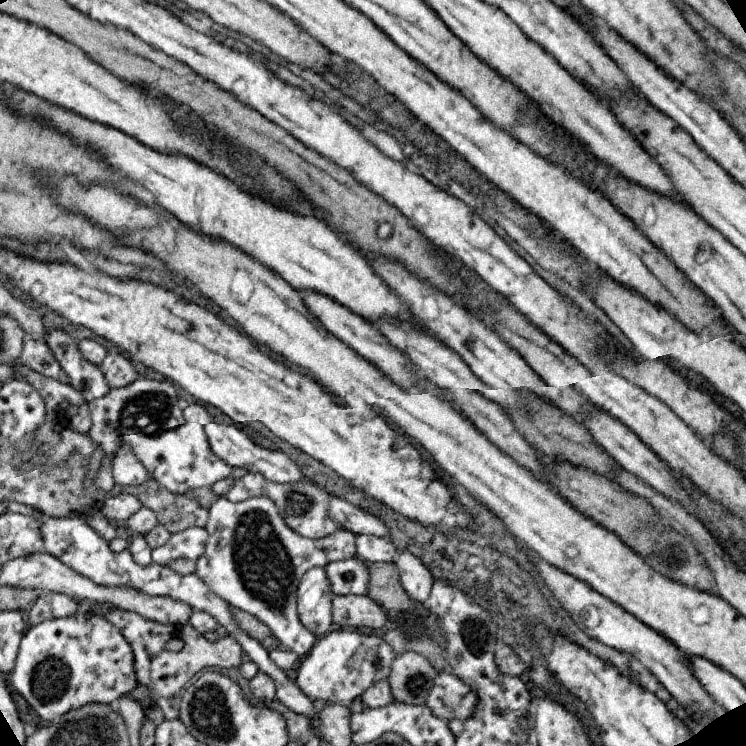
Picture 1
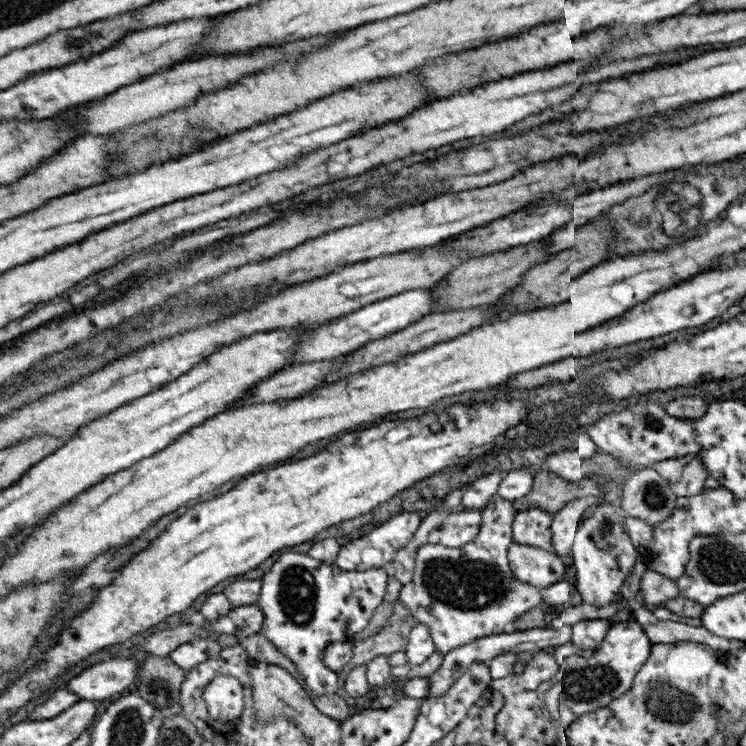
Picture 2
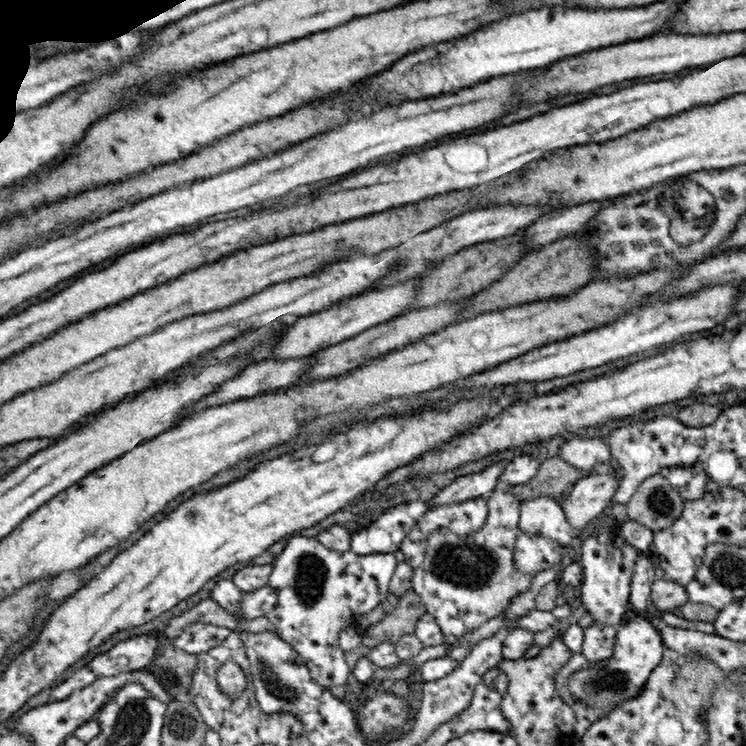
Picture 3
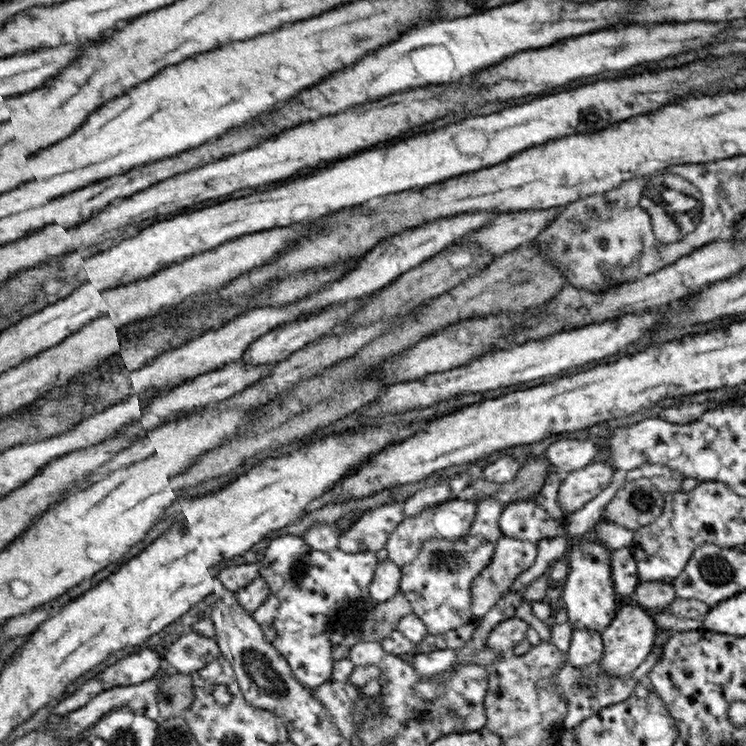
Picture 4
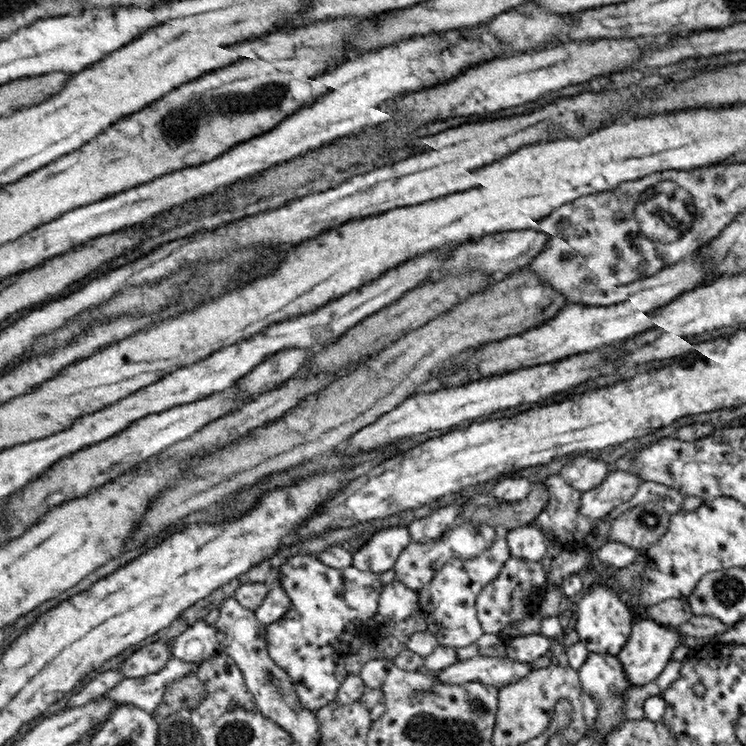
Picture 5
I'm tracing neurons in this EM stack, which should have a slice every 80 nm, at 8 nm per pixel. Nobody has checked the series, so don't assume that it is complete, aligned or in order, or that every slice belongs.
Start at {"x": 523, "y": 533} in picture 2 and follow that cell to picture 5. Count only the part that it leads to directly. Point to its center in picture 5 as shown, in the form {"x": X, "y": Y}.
{"x": 528, "y": 543}

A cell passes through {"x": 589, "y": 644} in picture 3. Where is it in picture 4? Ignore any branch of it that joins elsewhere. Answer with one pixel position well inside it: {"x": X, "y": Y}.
{"x": 586, "y": 647}

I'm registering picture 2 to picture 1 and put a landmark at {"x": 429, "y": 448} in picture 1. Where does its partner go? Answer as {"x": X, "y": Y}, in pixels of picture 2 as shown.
{"x": 463, "y": 385}

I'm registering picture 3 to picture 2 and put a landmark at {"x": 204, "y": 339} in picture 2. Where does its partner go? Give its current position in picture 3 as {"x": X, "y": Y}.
{"x": 194, "y": 335}

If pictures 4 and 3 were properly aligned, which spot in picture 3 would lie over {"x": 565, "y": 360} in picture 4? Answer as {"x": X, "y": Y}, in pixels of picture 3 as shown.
{"x": 579, "y": 364}

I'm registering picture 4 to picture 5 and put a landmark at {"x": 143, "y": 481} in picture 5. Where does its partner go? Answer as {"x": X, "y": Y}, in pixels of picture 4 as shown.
{"x": 138, "y": 486}

